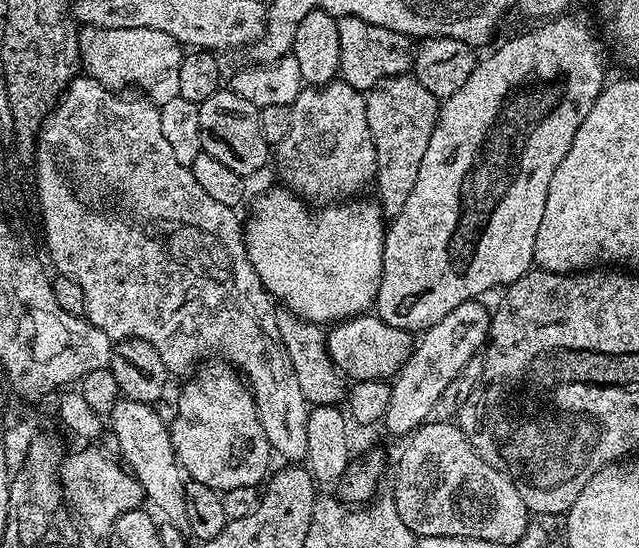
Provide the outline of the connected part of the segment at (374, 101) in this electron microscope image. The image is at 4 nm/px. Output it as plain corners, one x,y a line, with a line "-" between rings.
410,73
385,79
366,95
368,129
378,158
376,199
383,216
393,217
404,209
404,201
408,201
412,185
416,185
416,173
420,173
424,152
428,149
428,137
432,137
432,129
438,120
439,106
437,97
428,93
428,89
424,89
424,85
420,85
420,81

